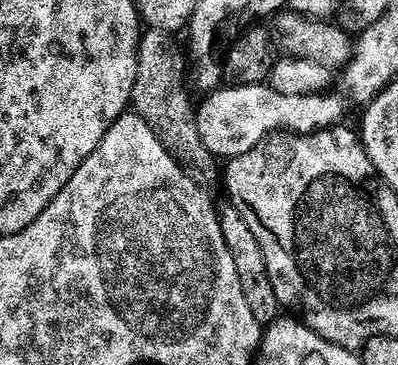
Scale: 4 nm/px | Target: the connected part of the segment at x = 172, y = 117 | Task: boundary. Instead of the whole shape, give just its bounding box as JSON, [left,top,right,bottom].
[130,29,218,184]

